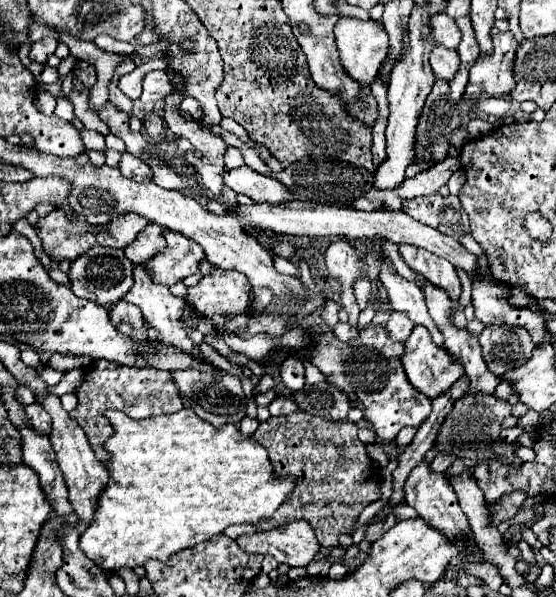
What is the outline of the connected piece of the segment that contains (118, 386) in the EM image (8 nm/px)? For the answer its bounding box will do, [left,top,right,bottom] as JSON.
[69,360,183,464]

